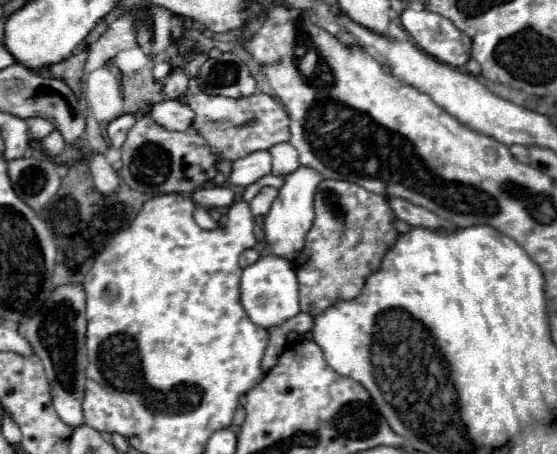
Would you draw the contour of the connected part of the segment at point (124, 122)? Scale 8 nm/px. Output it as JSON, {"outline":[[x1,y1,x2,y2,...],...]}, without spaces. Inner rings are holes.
{"outline":[[121,115,121,117,117,117,115,121,109,123,107,133,109,133,109,139,111,139,113,147,119,149,123,145,123,141,127,137,127,131,131,129,131,125,135,125,135,121,137,121,137,115]]}

